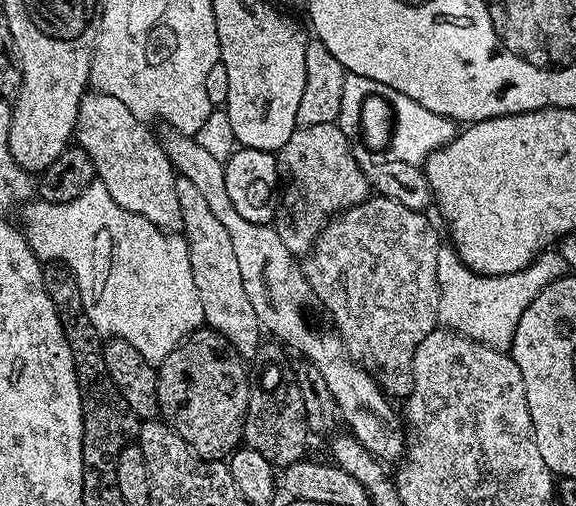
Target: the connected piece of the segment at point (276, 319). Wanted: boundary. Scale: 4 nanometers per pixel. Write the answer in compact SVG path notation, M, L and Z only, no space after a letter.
M167 131L167 134L162 134L161 140L163 149L167 152L167 157L171 161L172 169L178 176L190 179L201 190L203 198L209 202L209 208L213 210L213 215L217 215L217 219L225 227L225 231L229 231L229 239L233 243L233 252L241 270L241 283L245 283L245 295L249 295L249 303L253 303L253 311L257 311L260 326L266 332L268 329L271 332L268 334L274 340L286 346L288 350L296 349L297 352L304 353L302 356L315 364L318 371L321 371L326 386L329 387L333 399L336 400L342 424L344 426L347 424L351 428L348 429L350 436L355 437L373 456L384 463L402 461L405 452L405 425L400 414L399 417L395 414L395 409L391 406L394 404L383 392L378 380L368 370L364 369L358 361L354 361L338 333L330 328L327 328L328 330L318 329L317 326L310 325L307 322L307 304L312 304L313 294L296 254L287 250L285 243L281 243L281 235L277 235L277 231L271 225L254 225L249 223L249 219L244 219L237 212L237 207L233 207L233 202L229 200L229 191L225 191L224 162L218 161L199 142L199 139L185 133Z

